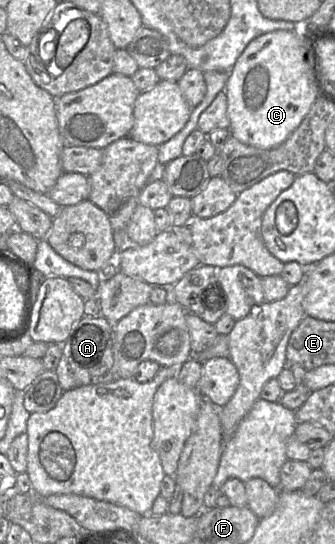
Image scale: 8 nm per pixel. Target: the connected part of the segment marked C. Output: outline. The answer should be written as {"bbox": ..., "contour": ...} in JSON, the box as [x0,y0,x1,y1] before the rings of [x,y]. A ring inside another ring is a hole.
{"bbox":[225,30,319,149],"contour":[[[275,30],[254,38],[228,73],[225,93],[230,135],[261,149],[282,144],[300,125],[319,96],[311,65],[305,58],[304,34]]]}

